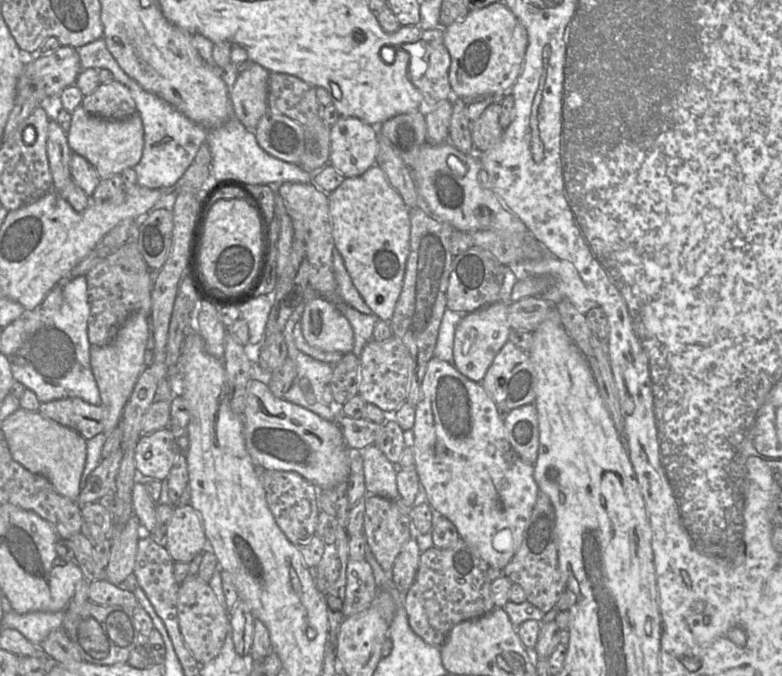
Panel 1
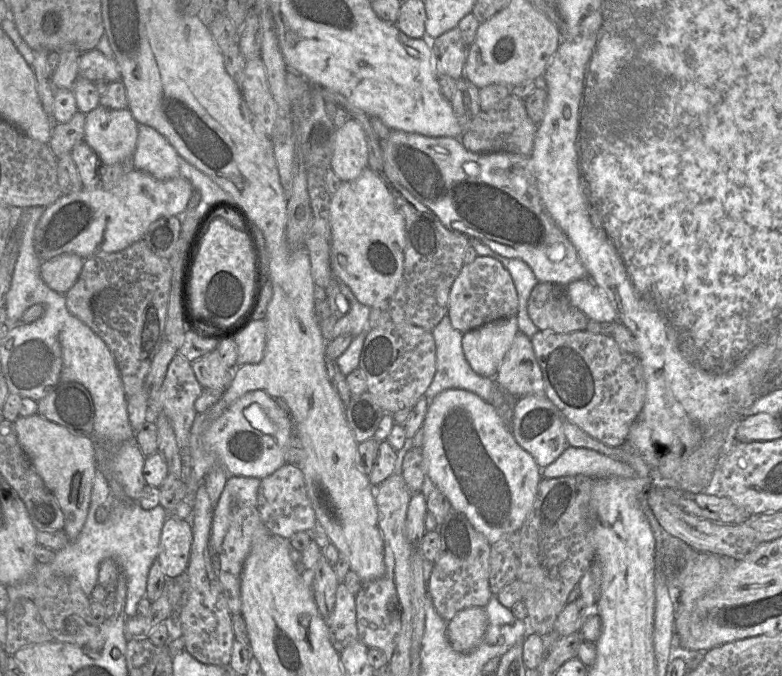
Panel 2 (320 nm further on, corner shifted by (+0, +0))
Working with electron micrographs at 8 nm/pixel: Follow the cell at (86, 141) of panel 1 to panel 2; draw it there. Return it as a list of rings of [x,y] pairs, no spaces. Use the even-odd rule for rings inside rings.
[[[98,105],[85,114],[83,141],[96,152],[104,165],[120,163],[125,157],[133,156],[137,137],[138,123],[128,108],[108,109]]]

